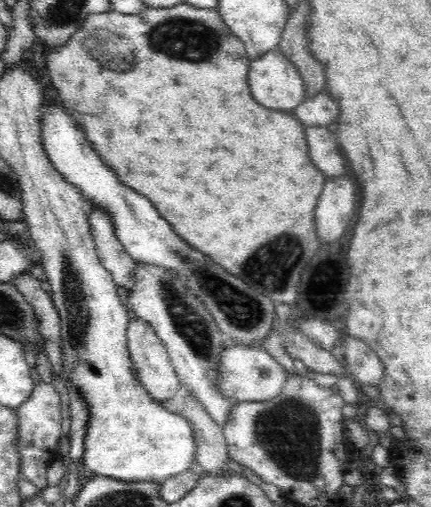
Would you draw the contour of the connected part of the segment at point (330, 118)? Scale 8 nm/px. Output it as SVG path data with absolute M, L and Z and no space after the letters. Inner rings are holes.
M324 89L315 96L306 98L292 111L302 127L328 127L336 122L338 117L338 106L335 99Z

